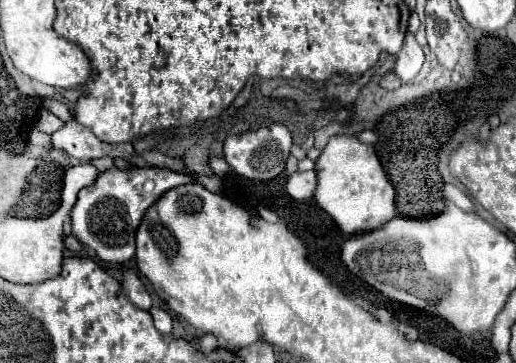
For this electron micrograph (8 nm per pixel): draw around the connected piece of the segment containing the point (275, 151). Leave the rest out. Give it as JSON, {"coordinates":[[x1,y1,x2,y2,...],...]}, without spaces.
{"coordinates":[[273,124,271,128,261,128,261,130,245,132,239,136,235,134,227,136,223,144,223,153,227,164,237,174,251,180,271,180,283,172,285,162,289,158,289,148,291,148,291,132,281,124]]}

